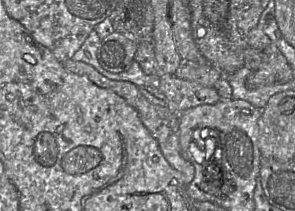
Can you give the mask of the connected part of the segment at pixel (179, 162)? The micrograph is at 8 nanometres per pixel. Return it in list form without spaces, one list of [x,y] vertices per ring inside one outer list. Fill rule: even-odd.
[[[72,59],[62,63],[63,66],[71,73],[80,76],[86,76],[95,85],[108,89],[122,97],[130,106],[138,113],[140,120],[144,126],[150,131],[152,136],[157,140],[160,150],[168,163],[184,176],[186,185],[190,184],[195,177],[195,168],[180,153],[179,146],[179,115],[170,111],[167,106],[159,106],[151,104],[140,92],[139,87],[131,82],[110,80],[100,74],[94,67],[83,62],[73,61]]]

